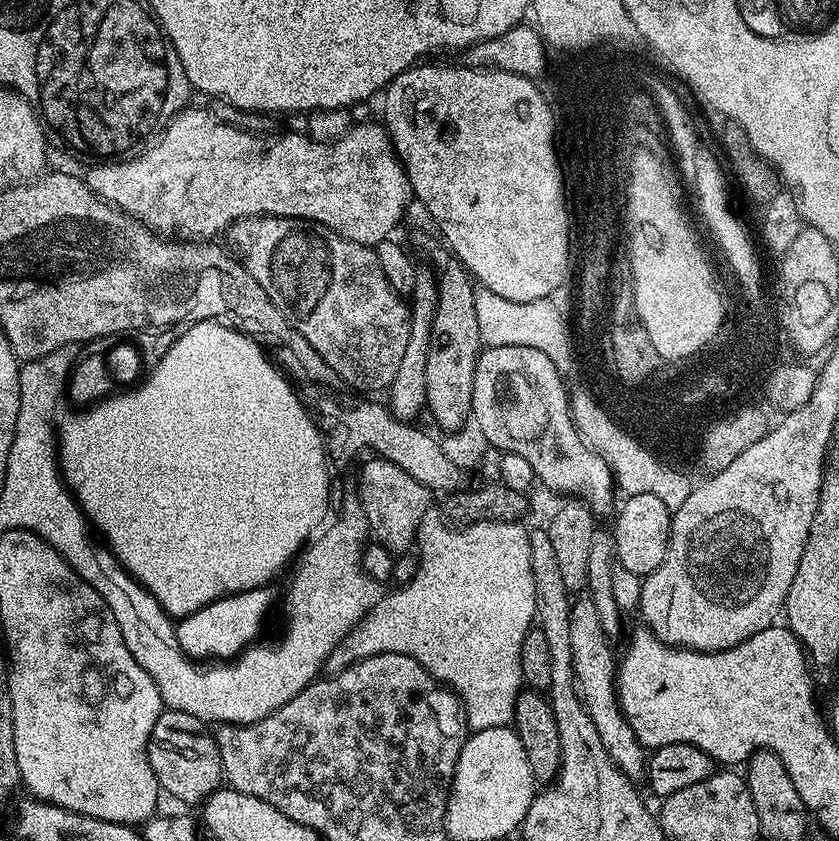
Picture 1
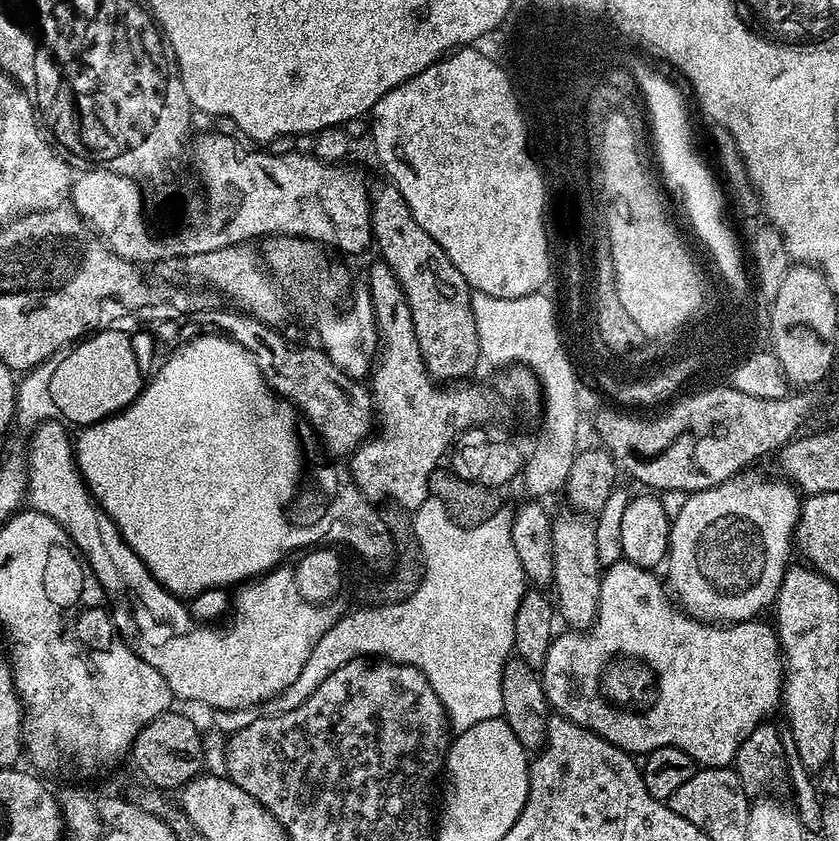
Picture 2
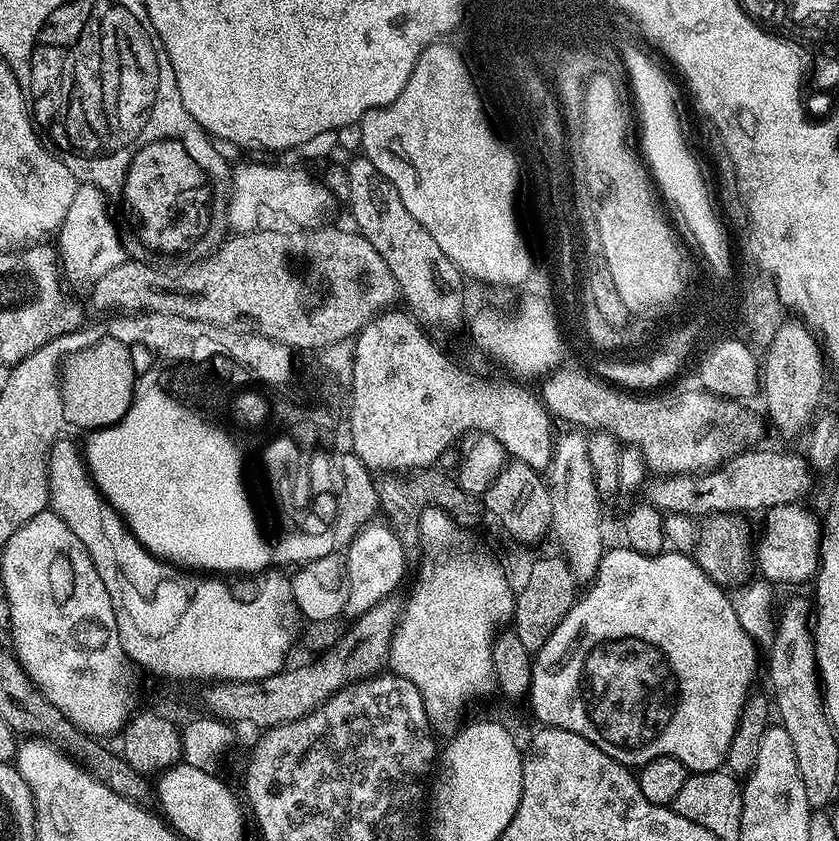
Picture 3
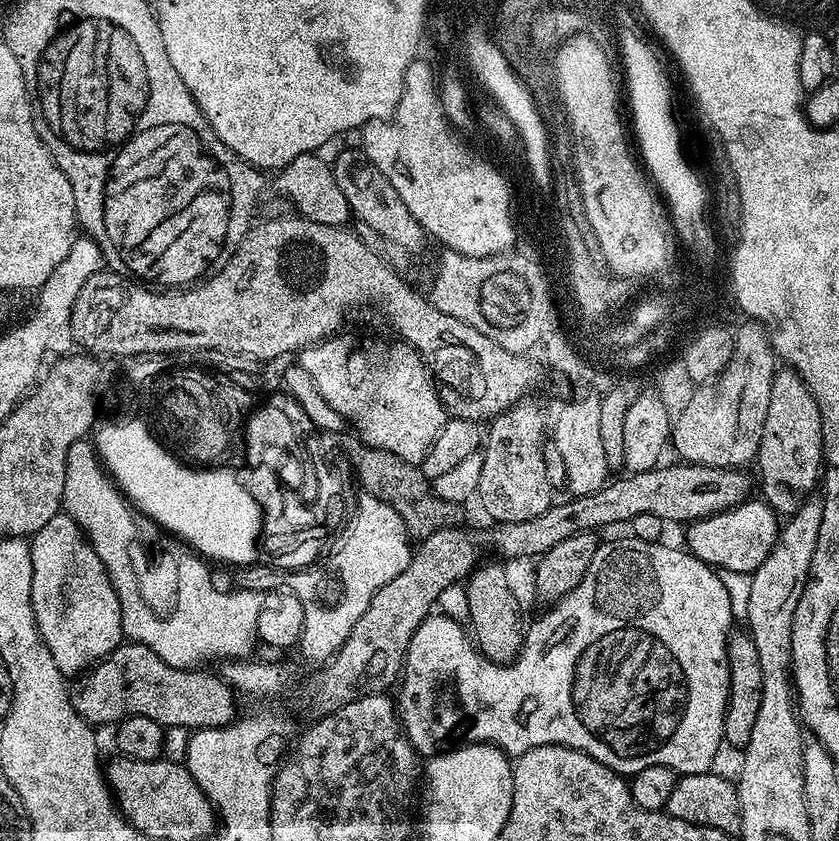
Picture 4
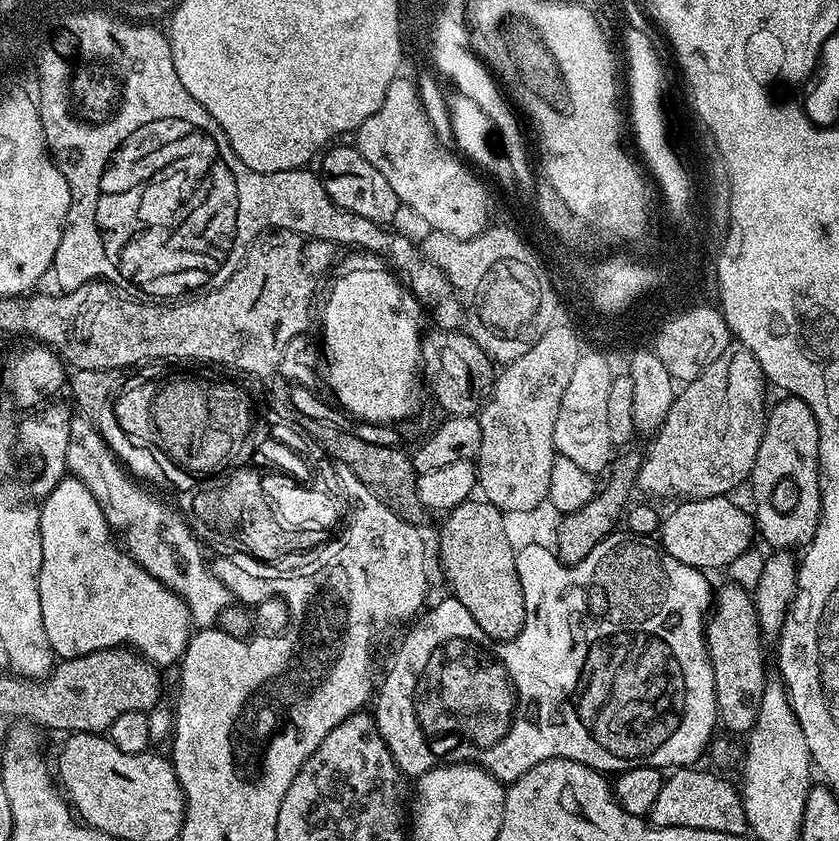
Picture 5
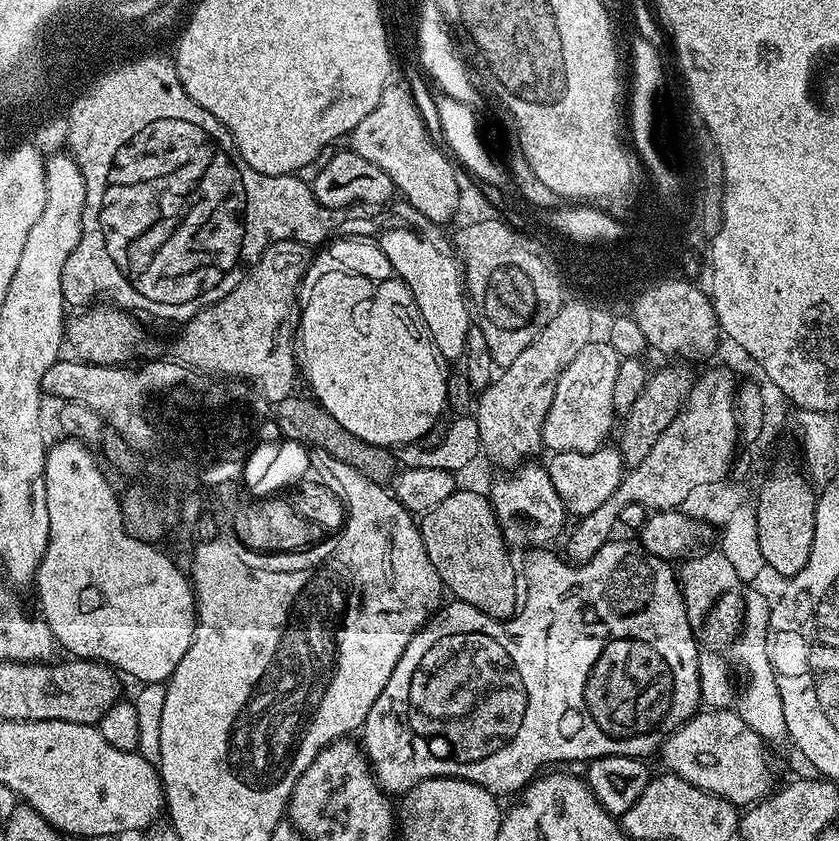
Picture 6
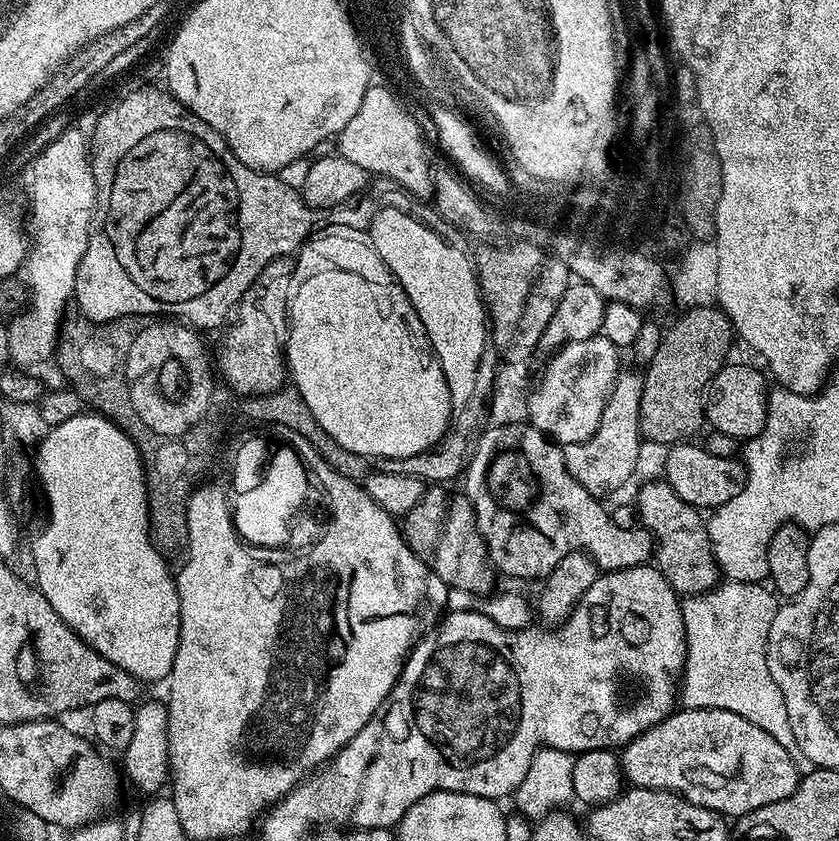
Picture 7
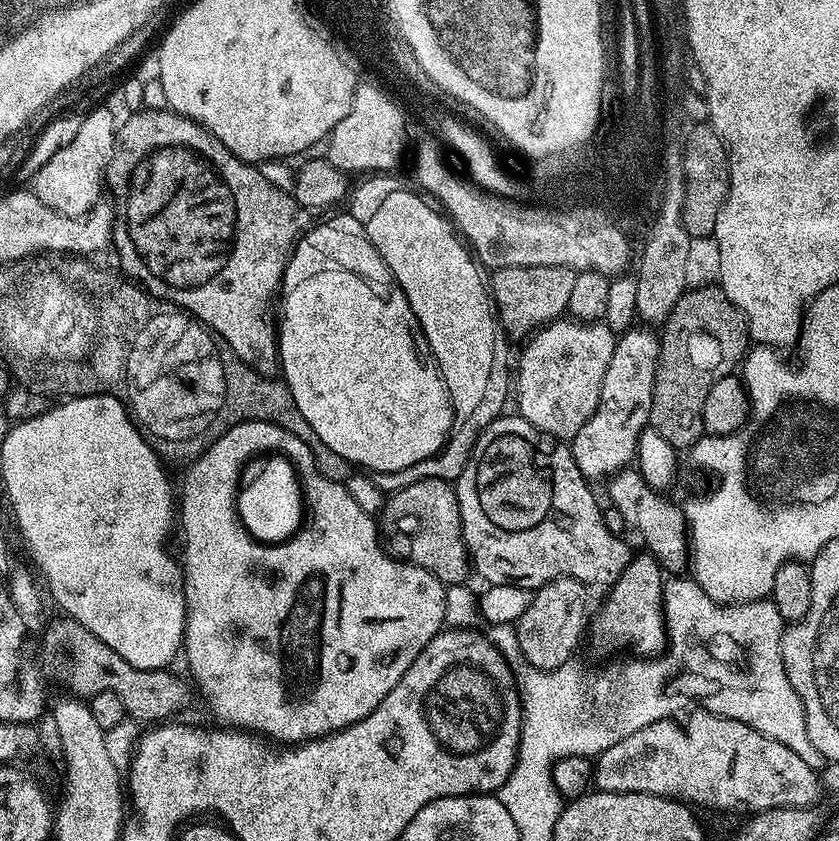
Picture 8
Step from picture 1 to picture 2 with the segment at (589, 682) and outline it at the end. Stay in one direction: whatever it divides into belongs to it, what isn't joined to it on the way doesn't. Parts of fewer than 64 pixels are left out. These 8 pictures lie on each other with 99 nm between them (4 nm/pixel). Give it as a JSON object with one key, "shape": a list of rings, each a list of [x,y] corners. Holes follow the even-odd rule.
{"shape":[[[567,510],[552,522],[552,545],[554,546],[554,574],[552,584],[556,588],[554,592],[554,604],[558,609],[561,621],[565,620],[567,627],[572,630],[587,630],[592,627],[598,614],[598,598],[600,597],[600,577],[602,567],[598,560],[598,546],[594,546],[595,523],[587,515],[575,510]]]}

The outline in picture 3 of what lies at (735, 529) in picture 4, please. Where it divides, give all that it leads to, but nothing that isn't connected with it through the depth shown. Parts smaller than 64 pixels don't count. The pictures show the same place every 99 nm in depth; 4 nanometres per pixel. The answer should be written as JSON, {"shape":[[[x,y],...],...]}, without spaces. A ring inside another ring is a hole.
{"shape":[[[803,503],[779,504],[763,513],[764,529],[754,544],[754,564],[759,575],[773,585],[811,581],[820,569],[822,520]]]}

